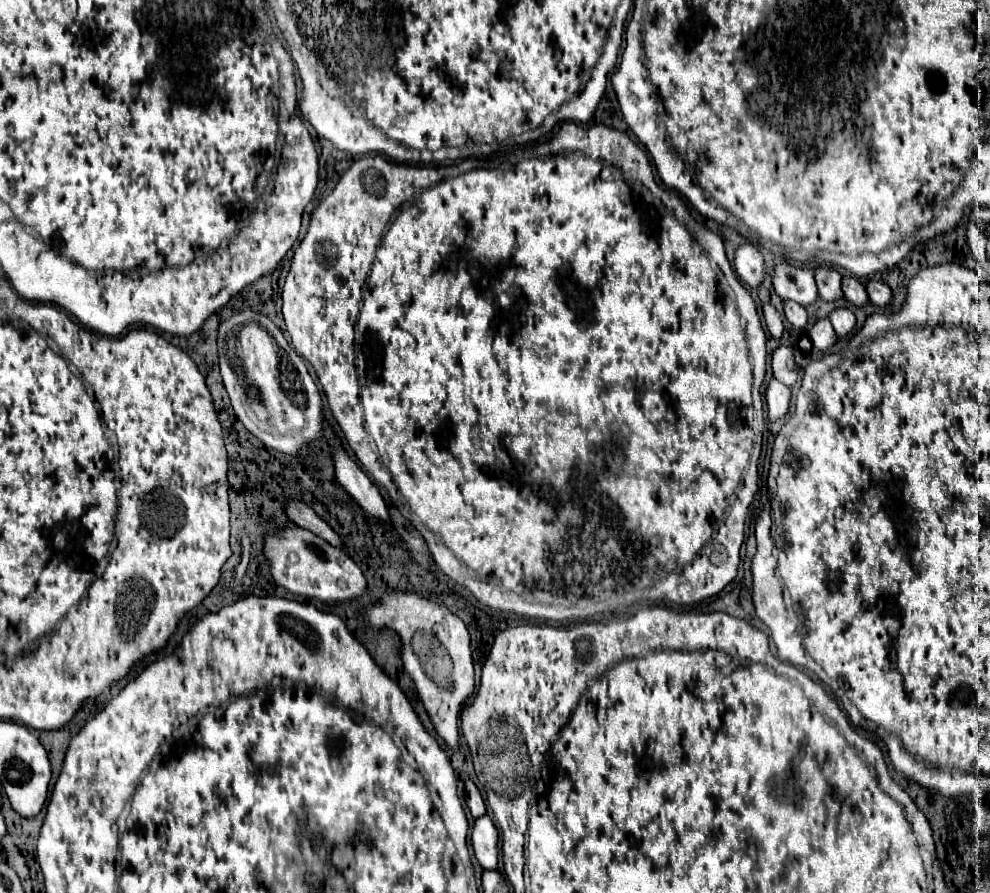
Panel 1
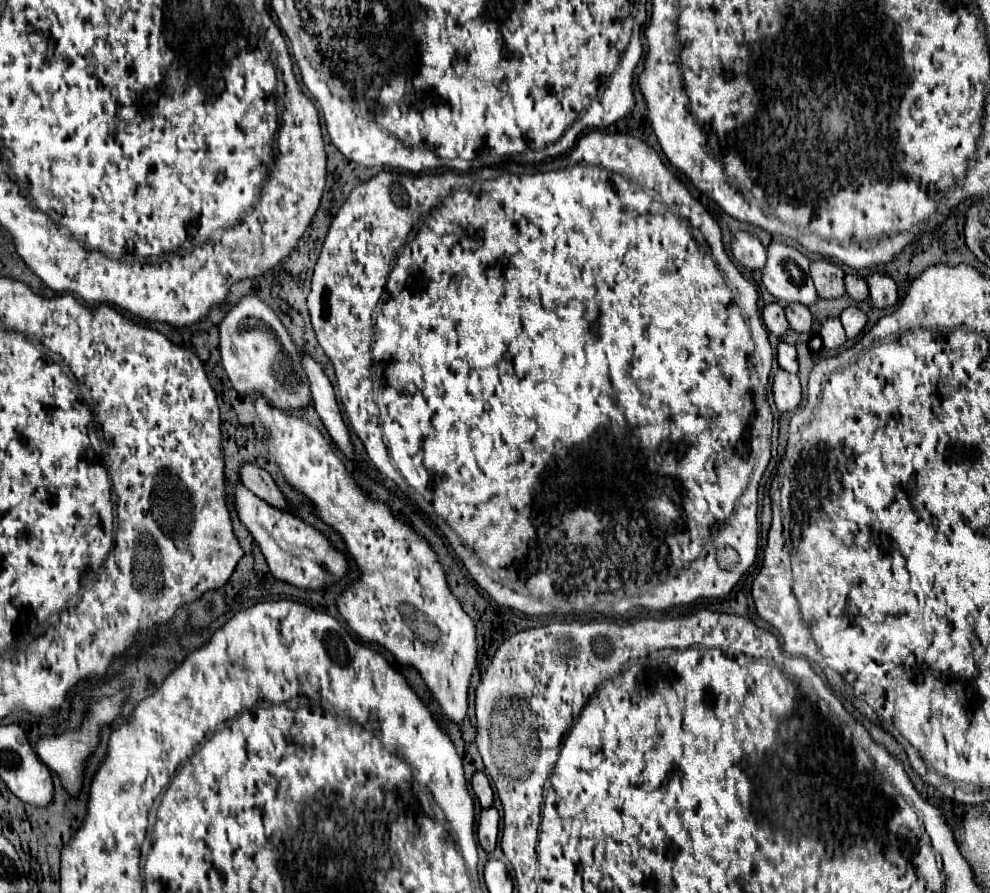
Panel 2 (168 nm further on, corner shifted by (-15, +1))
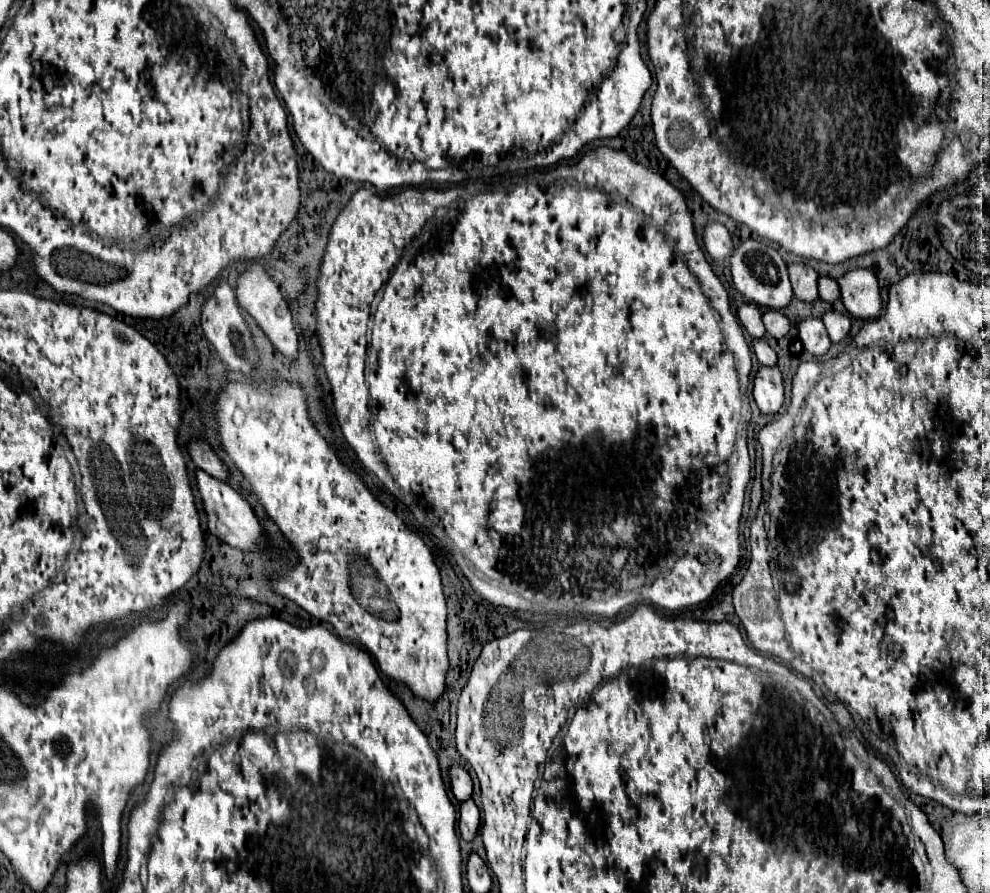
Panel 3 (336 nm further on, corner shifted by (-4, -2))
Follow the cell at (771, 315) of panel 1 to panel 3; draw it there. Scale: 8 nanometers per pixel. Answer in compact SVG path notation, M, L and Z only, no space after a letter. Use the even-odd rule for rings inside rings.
M742 304L738 310L738 322L746 328L746 332L752 338L762 338L764 336L764 326L762 326L762 310L756 304Z

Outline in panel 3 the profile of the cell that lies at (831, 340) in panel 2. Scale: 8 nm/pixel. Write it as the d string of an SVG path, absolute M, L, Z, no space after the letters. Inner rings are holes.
M806 318L798 326L798 336L800 336L802 344L804 344L804 350L808 350L814 356L826 354L828 348L830 348L830 344L832 344L820 318Z

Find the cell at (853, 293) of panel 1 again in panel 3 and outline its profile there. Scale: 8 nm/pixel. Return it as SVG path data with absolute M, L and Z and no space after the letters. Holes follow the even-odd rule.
M820 276L818 278L818 294L826 302L836 302L840 298L840 290L838 290L836 280L826 278L826 276Z

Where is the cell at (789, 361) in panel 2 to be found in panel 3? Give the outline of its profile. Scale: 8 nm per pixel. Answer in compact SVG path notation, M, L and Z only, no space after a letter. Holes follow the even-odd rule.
M762 338L754 340L752 350L754 350L754 354L762 366L776 366L776 352Z

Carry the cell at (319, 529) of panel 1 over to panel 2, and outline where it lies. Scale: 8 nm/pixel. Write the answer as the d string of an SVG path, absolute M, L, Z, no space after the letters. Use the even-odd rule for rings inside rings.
M243 465L241 467L241 481L249 491L253 491L257 497L267 501L269 505L275 505L281 511L291 509L287 497L283 495L283 491L277 487L273 477L265 469L261 469L257 465Z

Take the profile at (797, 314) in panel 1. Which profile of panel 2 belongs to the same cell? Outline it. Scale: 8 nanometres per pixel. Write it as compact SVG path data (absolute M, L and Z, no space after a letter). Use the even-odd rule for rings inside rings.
M791 303L787 307L787 321L789 321L791 329L795 329L799 333L805 333L805 331L811 331L813 317L811 317L809 307L805 307L801 303Z

